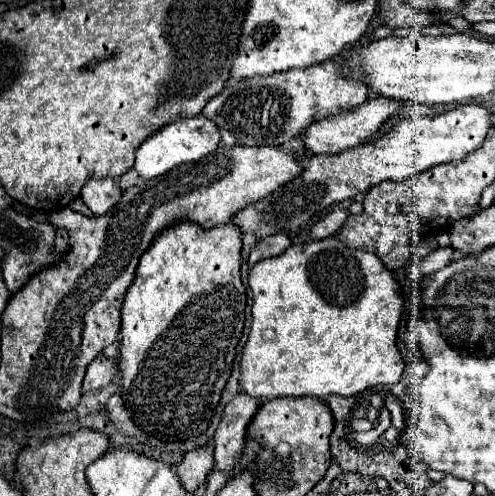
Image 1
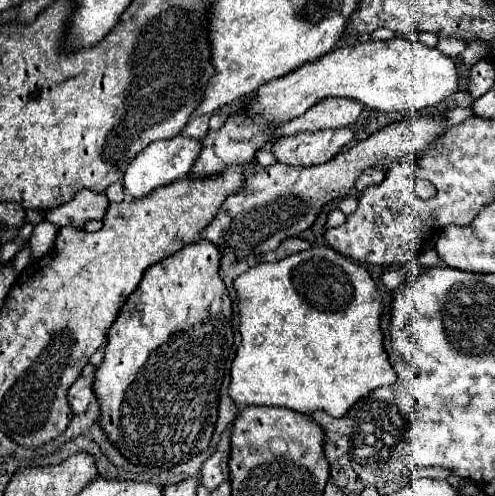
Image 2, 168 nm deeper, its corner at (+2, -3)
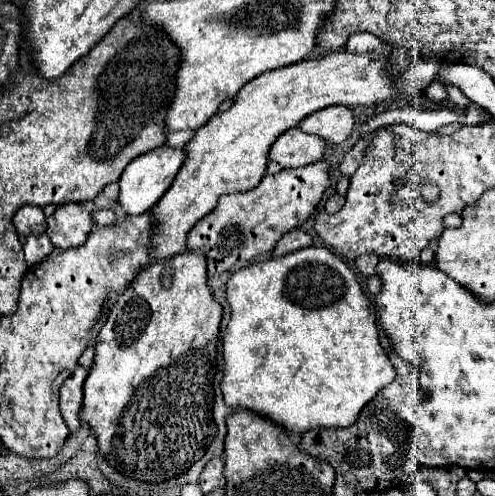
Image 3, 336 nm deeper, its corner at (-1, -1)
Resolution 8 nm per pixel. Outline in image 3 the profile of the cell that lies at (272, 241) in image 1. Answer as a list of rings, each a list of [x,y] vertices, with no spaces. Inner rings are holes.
[[[293,229],[293,231],[285,233],[279,239],[277,247],[273,249],[273,257],[283,257],[287,253],[293,253],[293,251],[303,249],[303,247],[309,247],[309,245],[311,245],[311,235],[305,233],[303,229]]]

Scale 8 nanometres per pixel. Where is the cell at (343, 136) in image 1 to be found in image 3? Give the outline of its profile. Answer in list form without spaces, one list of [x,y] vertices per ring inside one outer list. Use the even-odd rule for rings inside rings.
[[[291,127],[279,135],[269,149],[269,159],[281,167],[303,167],[319,161],[325,155],[327,143],[321,137],[303,133],[299,127]]]

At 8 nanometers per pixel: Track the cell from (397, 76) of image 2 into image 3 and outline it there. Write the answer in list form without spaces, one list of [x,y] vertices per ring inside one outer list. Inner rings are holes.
[[[335,51],[335,53],[327,53],[323,57],[317,59],[307,59],[307,61],[299,61],[295,65],[289,67],[281,67],[281,69],[273,69],[267,71],[259,77],[255,77],[253,81],[249,81],[235,99],[235,105],[223,113],[213,115],[203,127],[199,127],[199,131],[195,131],[195,135],[191,137],[191,141],[183,147],[187,153],[187,159],[183,161],[183,169],[179,169],[179,177],[175,177],[171,189],[167,189],[167,193],[159,199],[159,205],[155,205],[153,209],[153,237],[151,237],[151,259],[159,261],[159,259],[169,259],[173,255],[185,253],[187,251],[187,233],[189,229],[203,217],[207,215],[211,209],[215,209],[217,199],[223,193],[245,193],[249,189],[253,189],[255,185],[259,185],[261,177],[265,175],[265,167],[267,167],[267,153],[271,149],[271,145],[275,143],[275,139],[279,137],[279,133],[297,127],[301,119],[305,119],[307,115],[325,109],[329,105],[375,105],[375,103],[383,103],[383,101],[391,101],[395,97],[399,97],[399,87],[395,83],[395,77],[385,73],[387,61],[383,61],[377,53],[347,53],[347,51]]]

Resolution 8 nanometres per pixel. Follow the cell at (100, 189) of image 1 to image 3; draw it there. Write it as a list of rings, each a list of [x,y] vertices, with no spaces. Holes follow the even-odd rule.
[[[79,203],[57,207],[55,215],[47,217],[47,235],[57,249],[73,249],[87,241],[93,227],[91,211]]]

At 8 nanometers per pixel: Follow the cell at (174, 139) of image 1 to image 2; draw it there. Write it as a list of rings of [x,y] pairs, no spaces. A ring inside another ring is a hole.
[[[176,135],[176,137],[166,139],[166,141],[154,141],[130,161],[130,165],[124,173],[122,185],[132,197],[140,199],[156,187],[162,187],[162,185],[168,185],[176,179],[186,177],[188,171],[192,169],[194,161],[198,159],[200,151],[202,151],[202,139],[194,139],[194,137],[188,137],[188,135]]]

